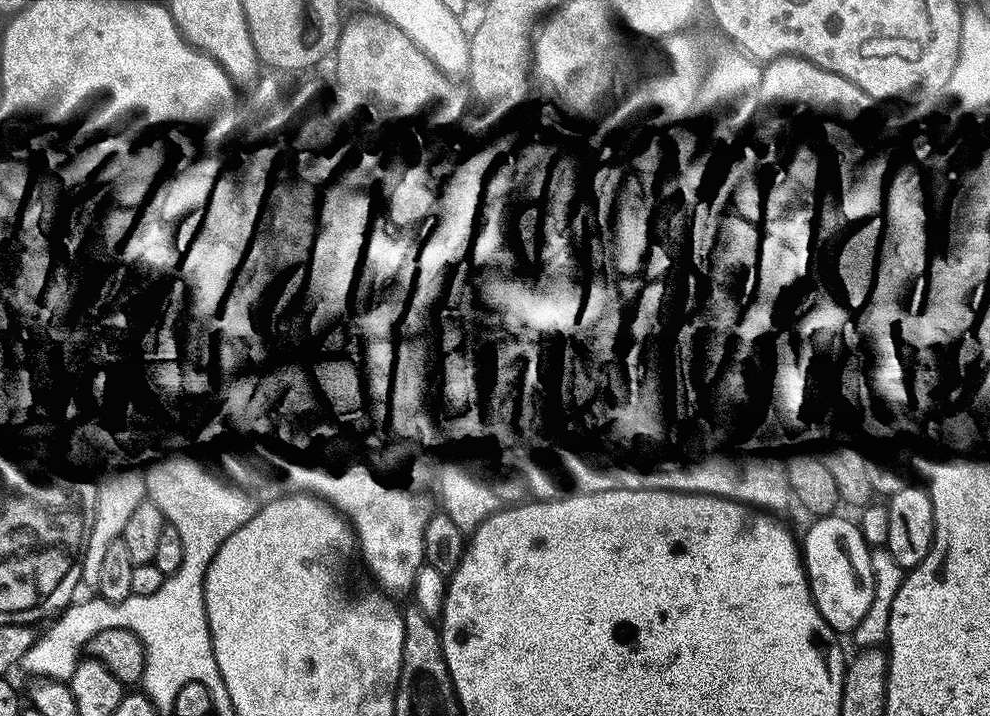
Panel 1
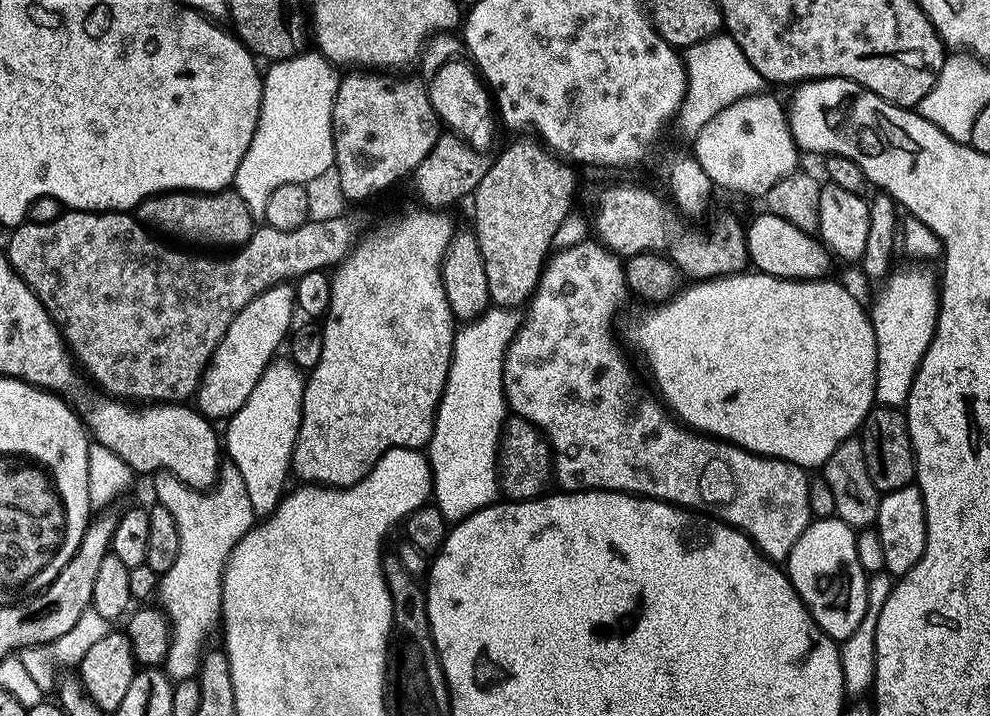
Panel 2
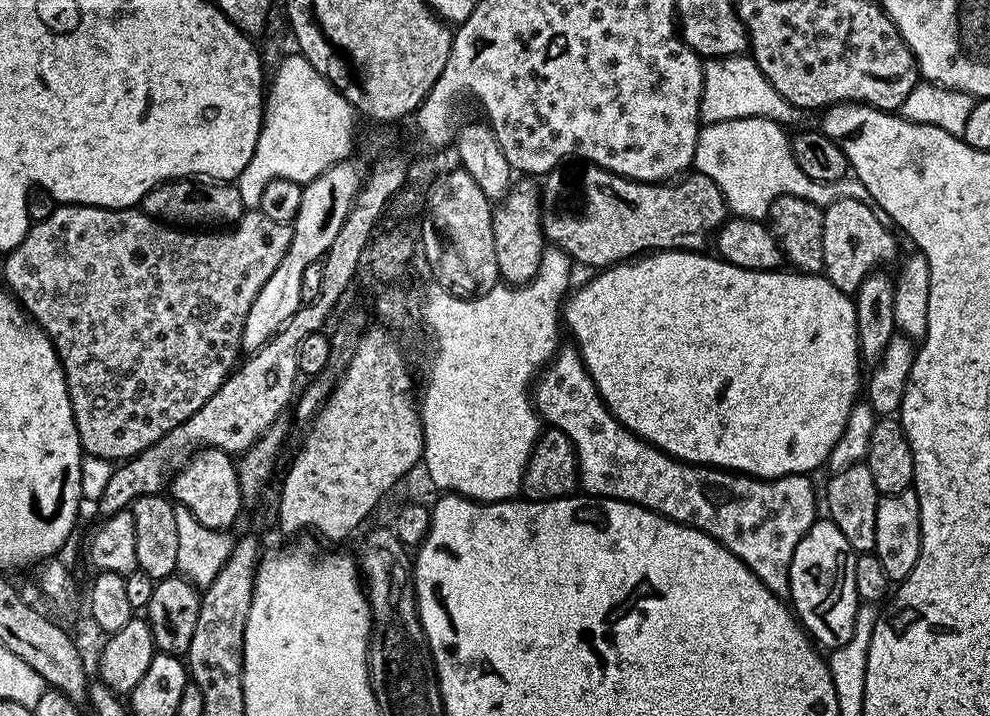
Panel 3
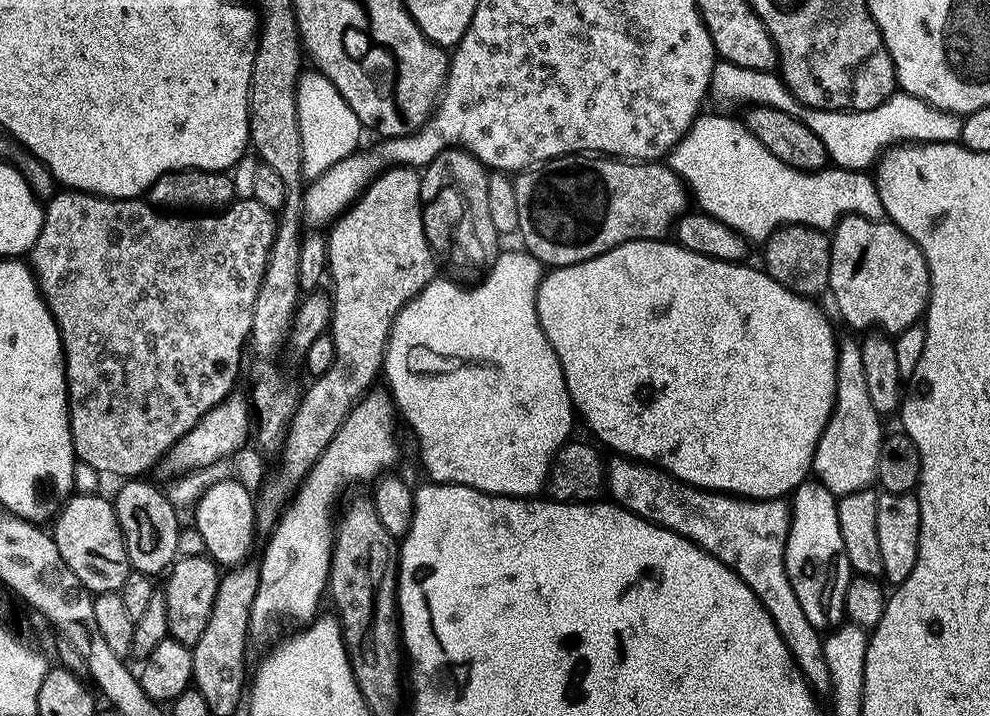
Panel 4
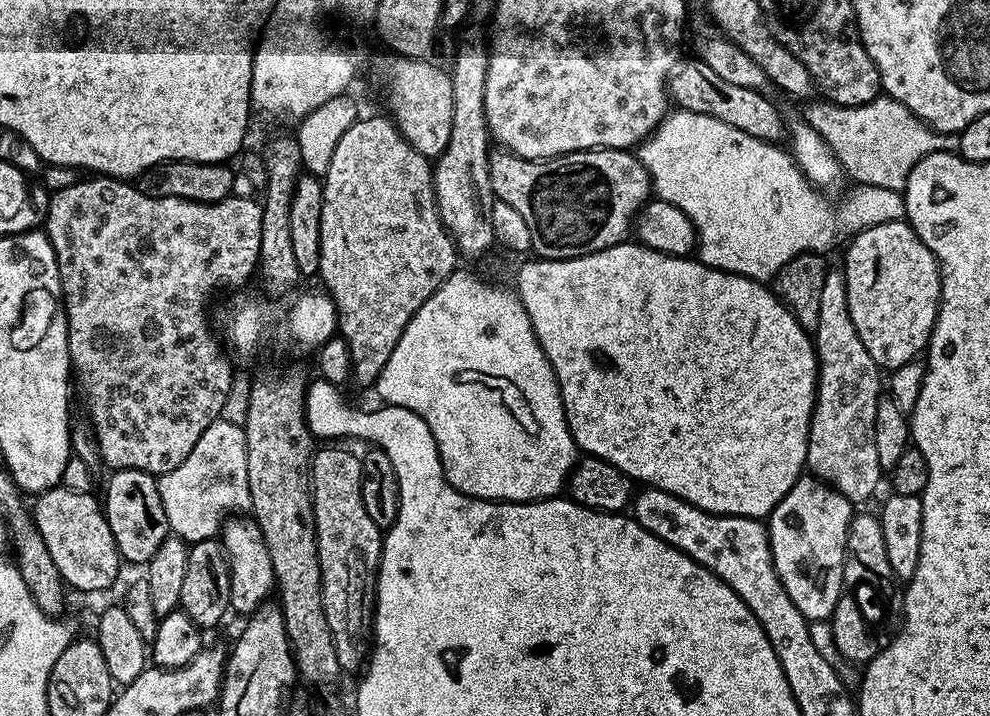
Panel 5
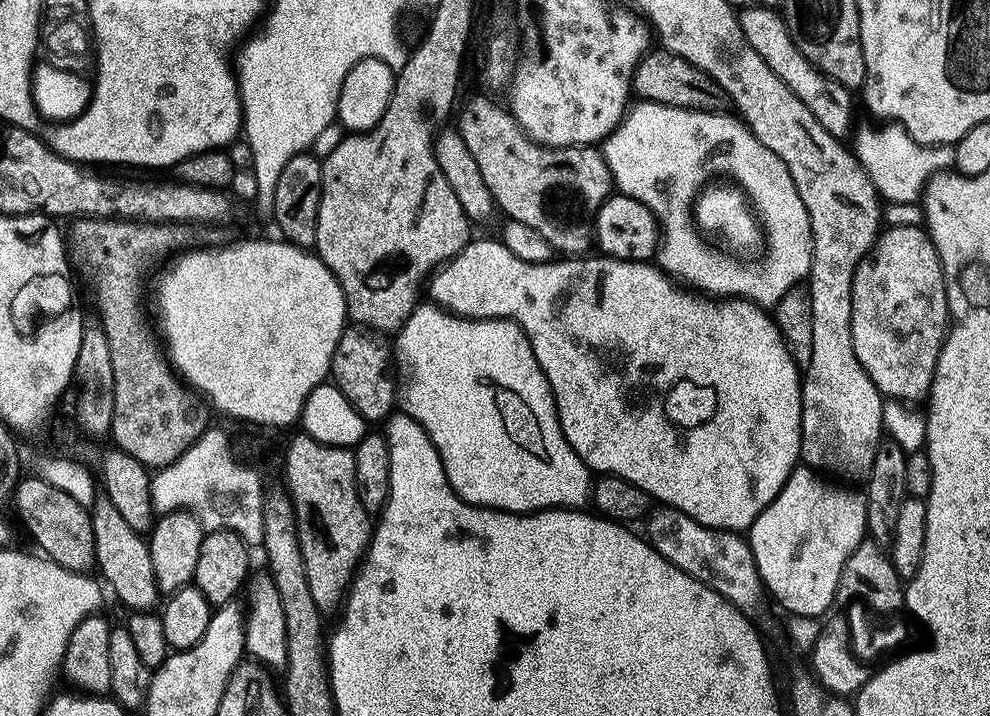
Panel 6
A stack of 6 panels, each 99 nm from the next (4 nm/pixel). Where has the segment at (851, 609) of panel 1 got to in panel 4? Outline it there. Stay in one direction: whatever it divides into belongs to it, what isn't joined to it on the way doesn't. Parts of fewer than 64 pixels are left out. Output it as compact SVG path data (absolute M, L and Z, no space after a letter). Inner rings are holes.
M819 482L804 483L797 483L790 496L792 525L784 547L784 568L788 572L789 582L794 586L794 594L798 594L798 602L806 618L810 618L810 622L818 630L832 630L845 619L844 599L848 582L854 573L848 565L848 555L842 542L842 530L838 526L837 497L833 496L832 491Z

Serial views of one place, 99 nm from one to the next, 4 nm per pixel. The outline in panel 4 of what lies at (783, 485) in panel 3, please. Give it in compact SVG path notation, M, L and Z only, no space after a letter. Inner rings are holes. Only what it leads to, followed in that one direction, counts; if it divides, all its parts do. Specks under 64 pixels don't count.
M628 458L617 461L606 472L606 488L609 493L612 491L611 499L619 507L627 508L638 516L648 518L653 515L651 512L656 512L655 519L663 527L692 540L703 552L709 552L714 559L721 560L727 568L736 572L771 614L776 629L784 637L784 644L792 653L799 675L813 689L827 689L830 681L821 633L812 625L810 618L806 618L784 568L784 547L792 525L789 501L784 498L749 500L710 492L684 484L655 466L645 466Z

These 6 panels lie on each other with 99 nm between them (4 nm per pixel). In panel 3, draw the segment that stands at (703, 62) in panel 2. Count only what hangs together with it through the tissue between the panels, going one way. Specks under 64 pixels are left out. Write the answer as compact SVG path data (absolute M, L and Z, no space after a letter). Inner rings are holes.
M738 56L711 57L704 63L702 98L699 100L699 114L703 125L737 120L742 117L764 117L788 126L800 116L799 109L786 102L771 86L765 75L751 57Z

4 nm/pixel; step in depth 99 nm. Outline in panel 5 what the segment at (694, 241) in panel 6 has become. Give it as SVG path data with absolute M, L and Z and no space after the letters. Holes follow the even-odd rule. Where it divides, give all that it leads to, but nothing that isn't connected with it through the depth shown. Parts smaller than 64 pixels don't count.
M683 110L673 111L665 116L663 122L656 127L656 131L643 144L639 145L638 157L642 166L647 170L648 177L652 180L652 192L659 199L678 206L688 215L698 237L698 259L700 263L705 264L708 268L720 268L723 272L733 272L751 280L768 282L777 276L782 270L782 266L794 259L795 256L800 256L804 252L827 253L827 248L835 242L836 235L840 232L840 220L836 217L835 206L824 197L827 195L823 191L818 190L816 185L810 183L800 173L800 168L791 155L783 147L781 147L782 149L776 147L780 146L766 140L754 138L718 118L710 118L706 114L694 114Z

